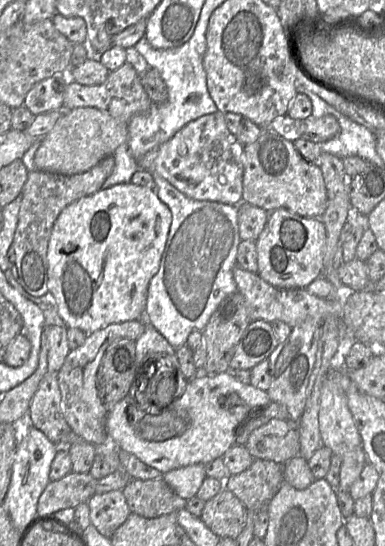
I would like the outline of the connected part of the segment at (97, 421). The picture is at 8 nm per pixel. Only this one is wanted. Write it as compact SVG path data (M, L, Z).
M143 320L110 324L88 335L82 346L71 350L67 355L65 362L57 372L57 381L61 393L63 416L77 438L94 445L109 442L106 431L108 411L102 404L96 389L97 371L111 343L123 338L137 340L144 333L145 328L146 323Z

